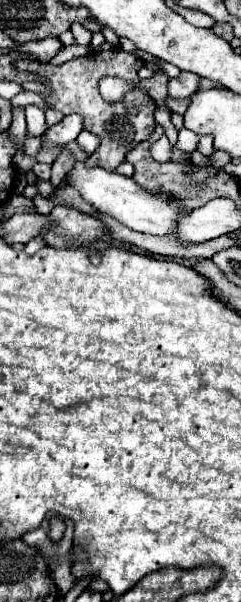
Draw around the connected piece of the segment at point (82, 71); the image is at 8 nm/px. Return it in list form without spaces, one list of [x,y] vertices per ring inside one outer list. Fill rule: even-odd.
[[[118,49],[92,53],[92,55],[82,57],[82,59],[66,61],[62,65],[52,65],[52,63],[44,65],[44,63],[38,63],[38,61],[22,61],[22,59],[16,61],[16,69],[46,77],[44,87],[50,91],[50,95],[46,95],[44,101],[50,109],[62,111],[64,115],[68,115],[68,113],[82,115],[84,129],[100,137],[100,147],[94,151],[94,155],[90,155],[86,165],[88,167],[104,167],[108,171],[114,171],[120,163],[124,163],[126,153],[132,151],[134,147],[138,147],[142,141],[146,141],[152,135],[152,131],[156,129],[156,121],[154,121],[156,103],[150,101],[150,97],[144,91],[134,87],[132,91],[128,91],[124,95],[122,101],[108,105],[98,93],[98,83],[106,75],[118,75],[120,79],[124,79],[128,83],[138,83],[140,81],[138,69],[142,65],[144,65],[142,59],[138,59],[136,55],[130,55],[130,53],[118,53]],[[124,105],[134,105],[134,107],[138,107],[140,113],[128,115]]]

